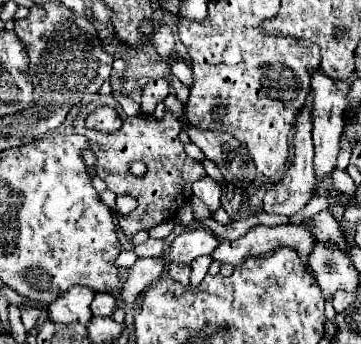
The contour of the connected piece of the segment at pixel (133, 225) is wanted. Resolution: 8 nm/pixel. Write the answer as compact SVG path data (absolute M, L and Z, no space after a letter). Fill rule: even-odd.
M81 110L75 118L75 132L83 134L91 140L91 148L97 156L97 176L107 184L107 188L115 194L129 194L137 200L137 208L127 216L119 218L119 226L127 238L131 238L139 230L151 230L153 226L175 218L177 210L185 206L193 192L191 186L195 180L205 176L205 168L201 162L189 158L179 140L181 124L175 116L157 120L151 114L139 116L123 116L123 124L115 132L97 132L85 126L89 110ZM133 160L143 160L147 166L145 176L133 176L129 166Z

